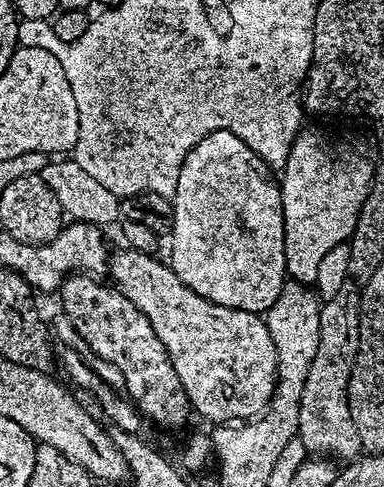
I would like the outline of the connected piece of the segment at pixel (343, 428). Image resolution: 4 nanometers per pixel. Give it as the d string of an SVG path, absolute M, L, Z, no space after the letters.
M350 286L343 287L337 297L326 300L320 306L321 329L317 337L317 353L313 357L313 365L309 365L305 389L301 389L298 442L303 442L304 449L312 456L326 457L332 461L354 460L363 447L347 400L349 377L353 373L361 341L360 292L351 290Z

